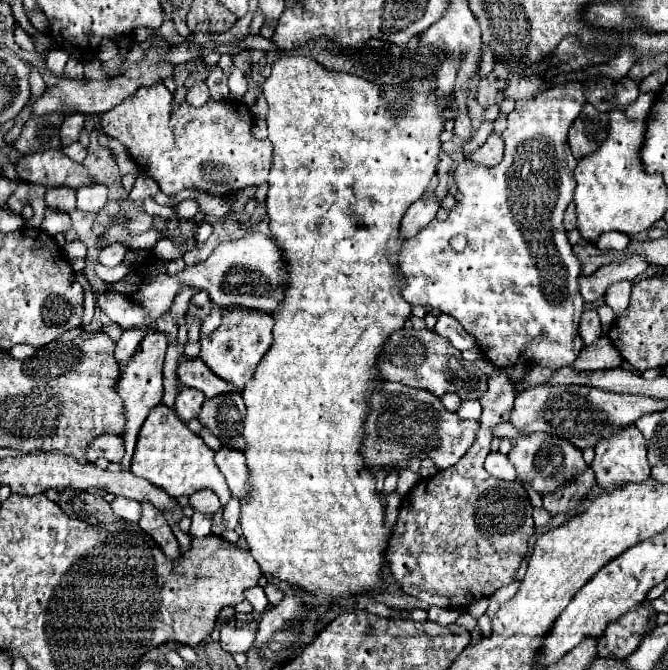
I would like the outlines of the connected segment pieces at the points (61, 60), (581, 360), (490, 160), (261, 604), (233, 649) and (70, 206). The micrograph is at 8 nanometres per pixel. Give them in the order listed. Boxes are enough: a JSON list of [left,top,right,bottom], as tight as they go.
[[47,52,67,78],[571,336,623,372],[469,132,505,166],[245,586,269,612],[221,624,257,654],[45,186,75,212]]

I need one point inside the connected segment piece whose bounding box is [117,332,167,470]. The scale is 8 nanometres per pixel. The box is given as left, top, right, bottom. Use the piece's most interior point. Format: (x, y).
(141, 384)

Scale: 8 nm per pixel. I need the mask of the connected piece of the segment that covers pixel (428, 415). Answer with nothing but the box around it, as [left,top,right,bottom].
[361,382,479,470]

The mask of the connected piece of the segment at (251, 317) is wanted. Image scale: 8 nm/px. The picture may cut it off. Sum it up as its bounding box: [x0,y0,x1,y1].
[199,309,275,388]

